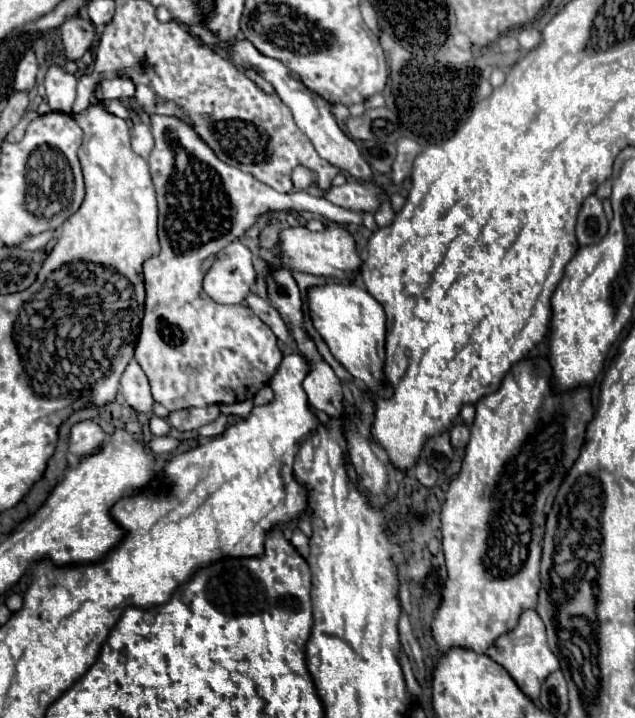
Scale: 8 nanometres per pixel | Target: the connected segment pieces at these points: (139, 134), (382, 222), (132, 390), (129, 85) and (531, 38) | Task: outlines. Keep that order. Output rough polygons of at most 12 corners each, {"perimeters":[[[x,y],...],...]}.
{"perimeters":[[[132,125],[132,149],[148,159],[154,147],[150,127]],[[388,199],[374,213],[378,227],[388,227],[394,213]],[[130,361],[120,391],[130,407],[150,413],[148,377]],[[120,75],[96,87],[96,99],[128,99],[136,91],[132,79]],[[534,27],[518,33],[518,43],[524,51],[540,43],[540,31]]]}

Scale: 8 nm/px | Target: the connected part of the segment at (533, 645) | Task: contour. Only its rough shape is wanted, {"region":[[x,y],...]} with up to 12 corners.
{"region":[[534,609],[486,651],[536,699],[558,669]]}

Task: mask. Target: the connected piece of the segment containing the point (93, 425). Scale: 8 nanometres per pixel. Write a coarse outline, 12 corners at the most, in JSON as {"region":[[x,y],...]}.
{"region":[[94,419],[72,425],[68,449],[76,457],[94,453],[106,433]]}

